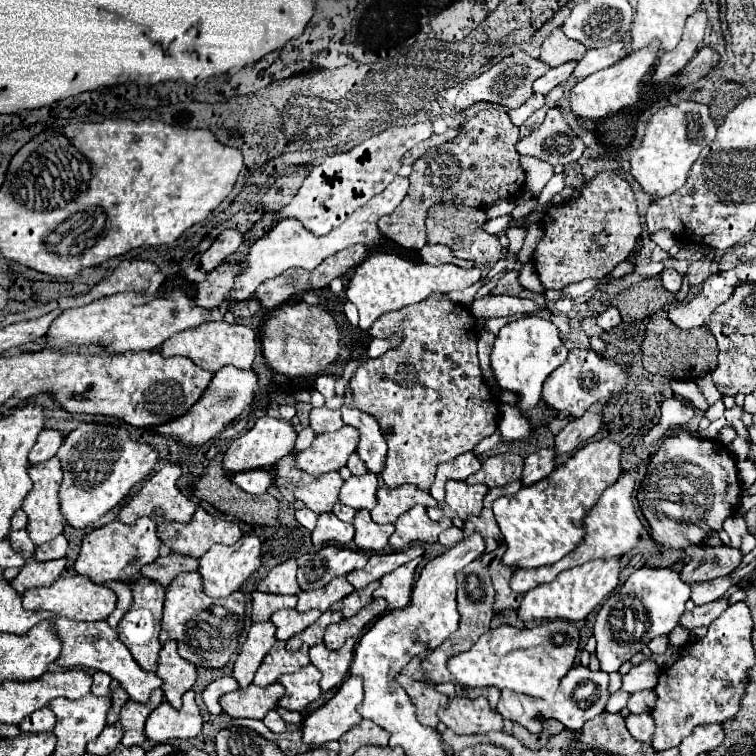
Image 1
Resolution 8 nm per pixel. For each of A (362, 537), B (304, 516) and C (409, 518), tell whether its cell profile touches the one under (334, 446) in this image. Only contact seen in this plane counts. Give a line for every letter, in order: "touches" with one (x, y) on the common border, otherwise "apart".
A: apart
B: apart
C: apart

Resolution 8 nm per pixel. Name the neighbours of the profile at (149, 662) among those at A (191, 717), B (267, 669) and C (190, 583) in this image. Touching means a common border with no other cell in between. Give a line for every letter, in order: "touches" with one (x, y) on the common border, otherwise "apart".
A: apart
B: apart
C: touches (162, 617)

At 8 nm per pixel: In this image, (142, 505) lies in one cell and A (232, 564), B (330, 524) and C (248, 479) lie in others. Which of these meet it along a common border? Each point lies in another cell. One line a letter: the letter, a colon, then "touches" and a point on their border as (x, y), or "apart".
A: apart
B: apart
C: apart

